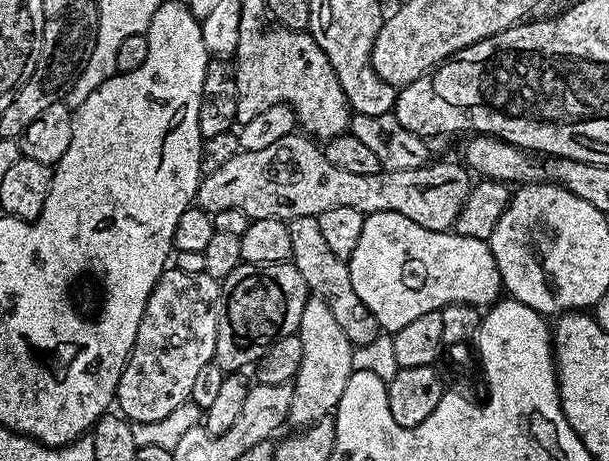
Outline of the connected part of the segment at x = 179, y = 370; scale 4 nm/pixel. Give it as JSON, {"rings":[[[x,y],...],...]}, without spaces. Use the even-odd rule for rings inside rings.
{"rings":[[[164,270],[149,293],[131,355],[123,366],[115,390],[115,403],[124,419],[135,425],[161,421],[188,402],[197,373],[212,363],[217,345],[219,305],[223,302],[220,280],[201,273]]]}

